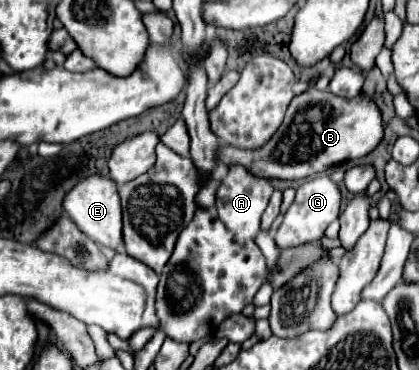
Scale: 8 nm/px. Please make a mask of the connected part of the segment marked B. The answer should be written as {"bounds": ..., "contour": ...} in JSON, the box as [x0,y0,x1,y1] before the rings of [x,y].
{"bounds":[218,88,384,180],"contour":[[[308,88],[306,92],[294,96],[286,110],[286,118],[270,144],[258,152],[246,152],[240,148],[220,146],[218,160],[224,164],[242,164],[250,172],[262,178],[280,180],[302,180],[326,172],[348,160],[358,160],[370,154],[384,138],[384,122],[378,104],[366,96],[340,98],[330,90]]]}

